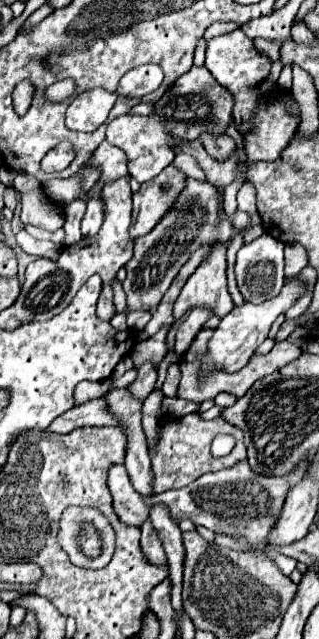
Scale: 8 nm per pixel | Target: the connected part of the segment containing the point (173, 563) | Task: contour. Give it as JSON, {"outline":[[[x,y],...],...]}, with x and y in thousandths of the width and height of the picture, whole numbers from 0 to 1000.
{"outline":[[[486,790],[473,797],[473,815],[480,815],[480,825],[486,825],[505,850],[511,850],[511,859],[524,865],[530,887],[536,887],[536,906],[542,906],[536,944],[542,944],[542,953],[555,959],[567,959],[574,956],[574,947],[567,947],[567,906],[574,906],[574,869],[580,869],[574,847],[567,847],[567,828],[530,809],[530,800],[524,800],[517,790]]]}

